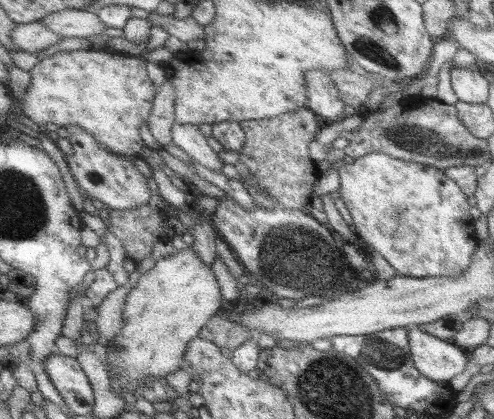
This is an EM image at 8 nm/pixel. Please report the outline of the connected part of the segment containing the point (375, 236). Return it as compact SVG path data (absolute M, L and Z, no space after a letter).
M374 152L373 154L356 159L353 164L345 164L338 170L341 178L340 193L343 201L347 205L354 220L354 230L361 236L362 240L372 246L373 250L383 254L395 267L399 275L410 277L460 277L466 273L466 268L473 260L473 252L477 250L476 234L470 218L470 204L466 202L465 190L454 181L445 170L438 169L429 165L417 164L413 161L406 161L392 157L388 153Z

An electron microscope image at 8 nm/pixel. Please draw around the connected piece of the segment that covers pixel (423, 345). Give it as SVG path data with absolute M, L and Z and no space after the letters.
M420 327L411 329L410 336L413 359L422 374L446 385L458 374L466 372L469 350L453 341L442 340Z

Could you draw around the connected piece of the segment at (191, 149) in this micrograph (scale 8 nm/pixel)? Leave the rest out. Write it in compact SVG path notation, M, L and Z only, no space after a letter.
M180 124L173 126L173 143L186 152L193 161L197 161L211 171L222 173L226 162L210 145L209 138L204 136L199 125Z

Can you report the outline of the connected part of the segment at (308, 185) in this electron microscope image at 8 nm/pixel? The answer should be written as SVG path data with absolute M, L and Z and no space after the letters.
M309 107L283 114L273 119L248 120L242 122L247 133L246 145L241 161L256 177L262 191L286 209L304 209L312 203L314 186L318 186L320 176L316 162L310 154L312 142L317 140L324 127L324 121Z

